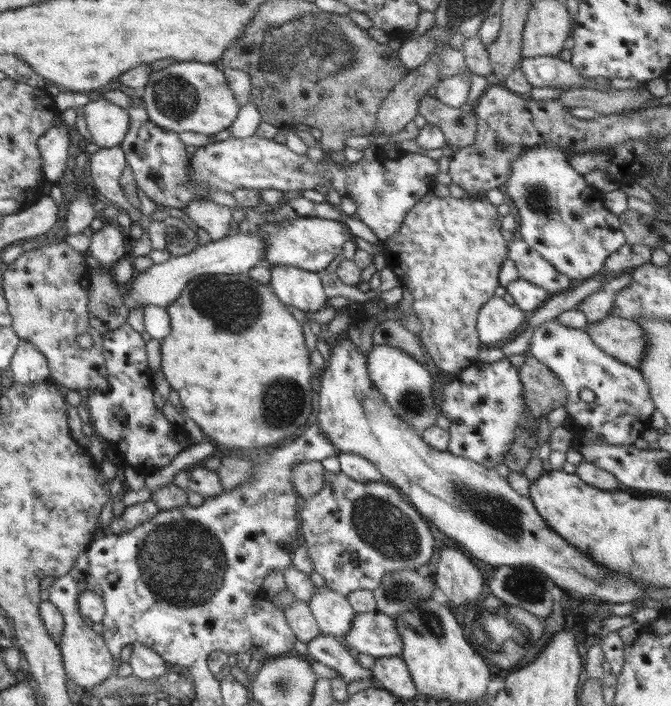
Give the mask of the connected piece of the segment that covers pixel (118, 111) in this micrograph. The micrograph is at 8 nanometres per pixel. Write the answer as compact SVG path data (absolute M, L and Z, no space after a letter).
M104 97L90 101L82 108L87 128L92 134L93 144L100 149L119 147L128 133L130 120L127 110L112 104Z

